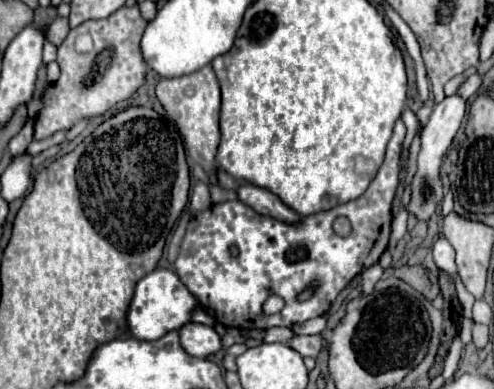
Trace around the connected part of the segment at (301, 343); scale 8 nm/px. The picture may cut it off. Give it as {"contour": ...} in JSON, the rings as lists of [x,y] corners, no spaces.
{"contour":[[[295,335],[293,339],[287,341],[287,345],[291,349],[295,349],[297,353],[301,353],[303,357],[317,357],[319,349],[321,349],[321,335],[313,335],[313,337],[305,337],[305,335]]]}

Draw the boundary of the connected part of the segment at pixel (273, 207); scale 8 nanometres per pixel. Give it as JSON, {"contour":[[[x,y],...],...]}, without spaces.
{"contour":[[[241,183],[237,187],[237,199],[253,209],[257,209],[257,213],[265,213],[269,217],[277,217],[279,221],[299,221],[299,215],[289,209],[275,193],[251,185],[251,183]]]}

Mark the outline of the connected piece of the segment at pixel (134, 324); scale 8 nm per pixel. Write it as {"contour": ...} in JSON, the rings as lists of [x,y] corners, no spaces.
{"contour":[[[157,267],[149,275],[145,275],[135,287],[135,295],[127,311],[129,333],[141,341],[157,341],[171,329],[183,327],[189,321],[191,313],[195,311],[195,303],[197,299],[189,293],[189,289],[185,289],[175,271]]]}

